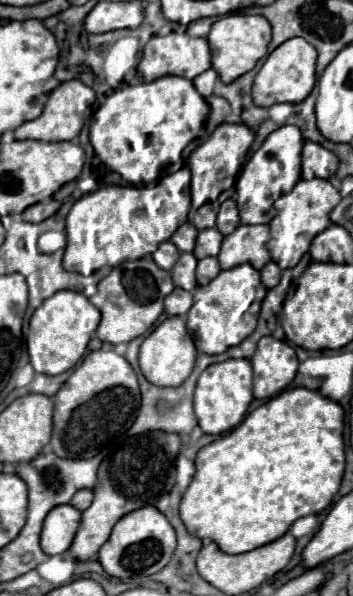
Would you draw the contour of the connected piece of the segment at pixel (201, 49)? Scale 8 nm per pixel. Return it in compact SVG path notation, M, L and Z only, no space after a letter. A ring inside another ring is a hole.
M168 33L164 37L152 37L142 51L142 59L138 63L138 73L144 81L154 81L164 75L178 75L184 79L194 79L196 75L210 69L210 47L202 37L190 37L188 33Z

